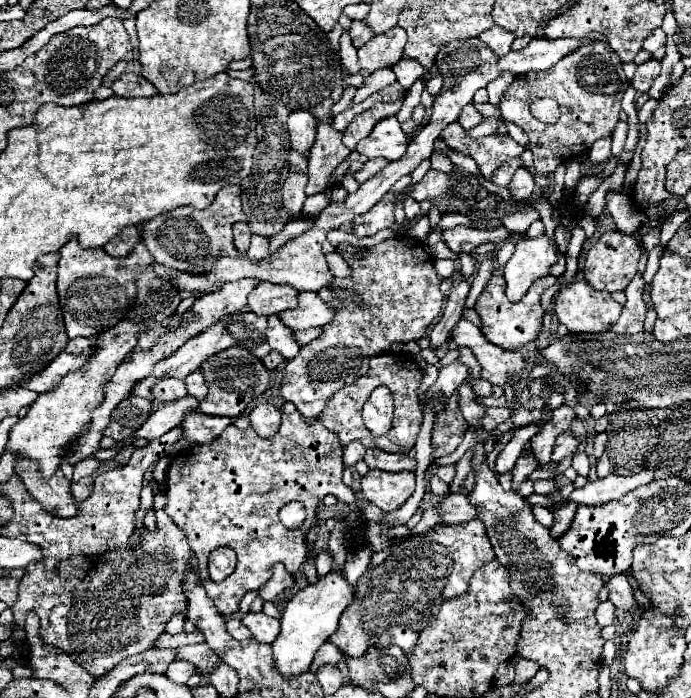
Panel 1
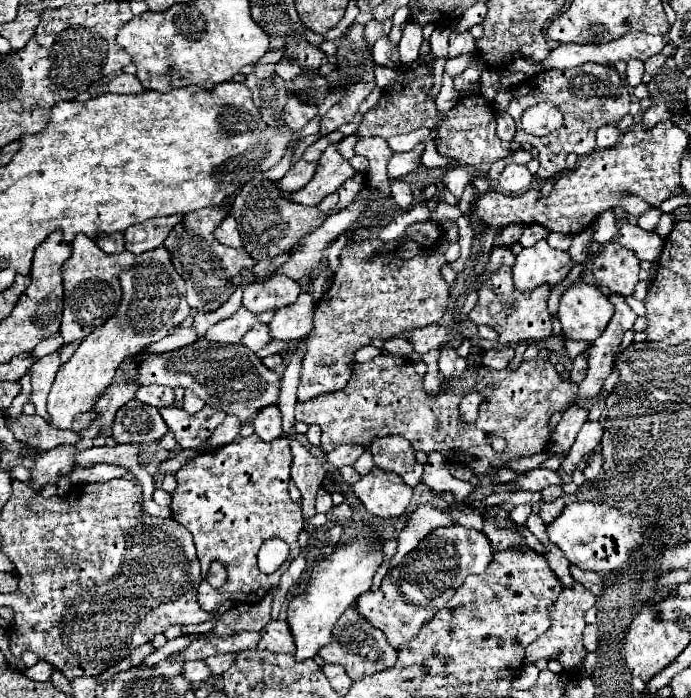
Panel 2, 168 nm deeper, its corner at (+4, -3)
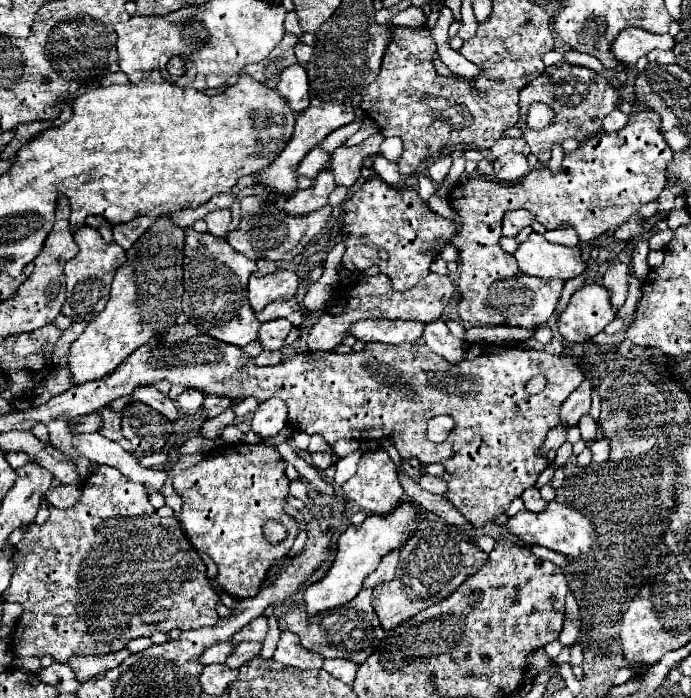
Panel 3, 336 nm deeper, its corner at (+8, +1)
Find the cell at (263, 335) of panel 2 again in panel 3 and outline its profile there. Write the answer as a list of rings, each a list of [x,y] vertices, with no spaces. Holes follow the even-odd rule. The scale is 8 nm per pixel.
[[[193,227],[185,229],[185,247],[183,247],[183,283],[185,283],[185,293],[183,293],[183,313],[189,317],[189,323],[193,323],[201,333],[207,333],[209,337],[215,337],[219,341],[231,343],[245,347],[247,343],[257,339],[259,333],[259,321],[255,321],[253,309],[247,303],[248,301],[247,285],[249,277],[257,271],[255,261],[243,257],[225,239],[217,239],[211,233],[197,233]]]

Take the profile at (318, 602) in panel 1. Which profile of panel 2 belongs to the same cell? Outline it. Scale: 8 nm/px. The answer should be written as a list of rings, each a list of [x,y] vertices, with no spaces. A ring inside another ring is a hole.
[[[377,531],[351,537],[347,543],[337,547],[327,559],[319,561],[311,571],[311,579],[301,595],[289,603],[287,623],[295,637],[295,661],[305,661],[317,655],[317,651],[331,641],[331,629],[343,611],[365,591],[371,589],[371,579],[383,563],[383,541]]]

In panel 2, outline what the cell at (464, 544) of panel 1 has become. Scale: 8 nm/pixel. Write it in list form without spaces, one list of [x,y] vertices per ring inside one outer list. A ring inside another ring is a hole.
[[[461,525],[439,527],[409,553],[409,561],[401,563],[397,571],[387,573],[377,591],[363,593],[357,599],[357,609],[371,625],[381,629],[387,641],[397,649],[399,645],[411,641],[421,625],[431,621],[431,617],[447,605],[467,575],[473,571],[485,571],[491,559],[493,549],[483,533]]]

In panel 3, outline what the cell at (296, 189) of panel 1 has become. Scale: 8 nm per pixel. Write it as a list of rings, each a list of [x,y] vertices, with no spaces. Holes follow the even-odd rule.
[[[315,147],[297,165],[297,175],[301,175],[301,177],[315,177],[321,169],[329,167],[329,161],[331,161],[331,155],[327,151],[323,151],[321,147]]]

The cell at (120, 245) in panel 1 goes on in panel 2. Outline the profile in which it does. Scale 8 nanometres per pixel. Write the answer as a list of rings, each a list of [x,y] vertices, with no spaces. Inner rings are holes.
[[[99,233],[99,237],[97,237],[97,245],[99,245],[105,253],[121,253],[121,251],[125,251],[123,243],[125,243],[123,233],[111,233],[111,235]]]

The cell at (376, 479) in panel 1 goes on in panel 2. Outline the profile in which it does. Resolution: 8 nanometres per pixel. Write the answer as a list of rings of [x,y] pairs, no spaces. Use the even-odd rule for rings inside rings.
[[[373,467],[351,489],[365,509],[377,517],[403,515],[413,495],[413,489],[399,475],[379,467]]]

